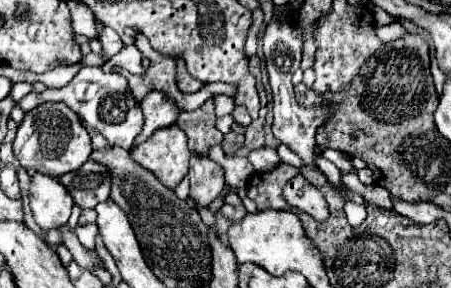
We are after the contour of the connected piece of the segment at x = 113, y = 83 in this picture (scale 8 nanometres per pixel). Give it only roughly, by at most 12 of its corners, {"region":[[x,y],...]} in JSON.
{"region":[[83,66],[19,106],[65,102],[111,146],[131,150],[143,112],[121,74]]}

